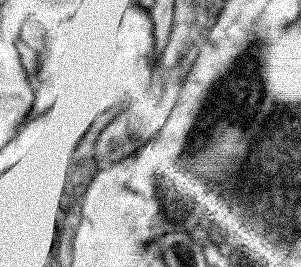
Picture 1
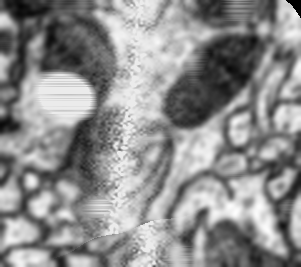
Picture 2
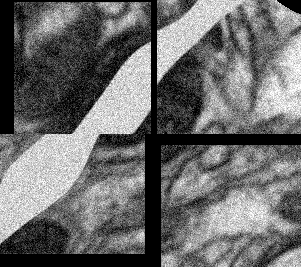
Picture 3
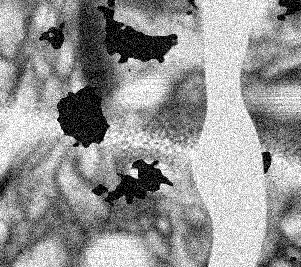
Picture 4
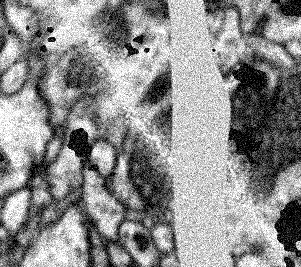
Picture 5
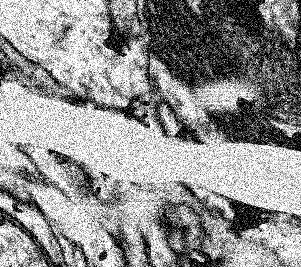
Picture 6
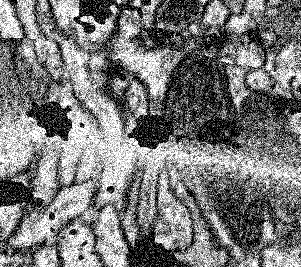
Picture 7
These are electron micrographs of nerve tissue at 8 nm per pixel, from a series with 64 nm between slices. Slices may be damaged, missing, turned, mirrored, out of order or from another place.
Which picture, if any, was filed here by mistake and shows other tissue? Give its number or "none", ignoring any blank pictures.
none

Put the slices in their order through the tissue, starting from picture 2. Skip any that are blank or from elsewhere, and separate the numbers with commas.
2, 4, 5, 3, 7, 6, 1

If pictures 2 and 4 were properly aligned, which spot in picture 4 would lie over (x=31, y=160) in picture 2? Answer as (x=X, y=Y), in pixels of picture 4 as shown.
(x=172, y=208)

